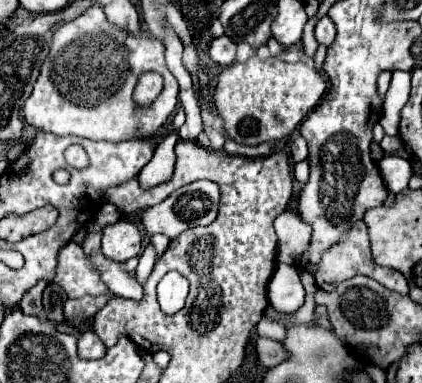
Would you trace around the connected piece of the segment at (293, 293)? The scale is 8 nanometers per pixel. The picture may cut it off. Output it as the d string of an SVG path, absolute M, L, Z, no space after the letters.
M277 263L277 269L267 287L269 305L281 315L293 315L305 301L305 289L297 267Z

